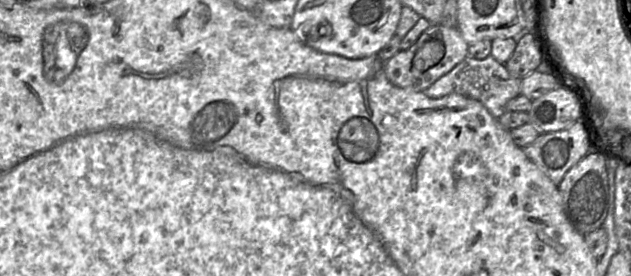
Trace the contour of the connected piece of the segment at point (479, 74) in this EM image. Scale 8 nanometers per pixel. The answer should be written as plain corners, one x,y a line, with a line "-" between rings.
467,56
450,72
440,77
423,91
430,98
441,98
450,94
460,94
479,101
490,114
498,119
506,112
509,100
521,95
522,79
513,77
505,64
499,63
493,56
475,59

